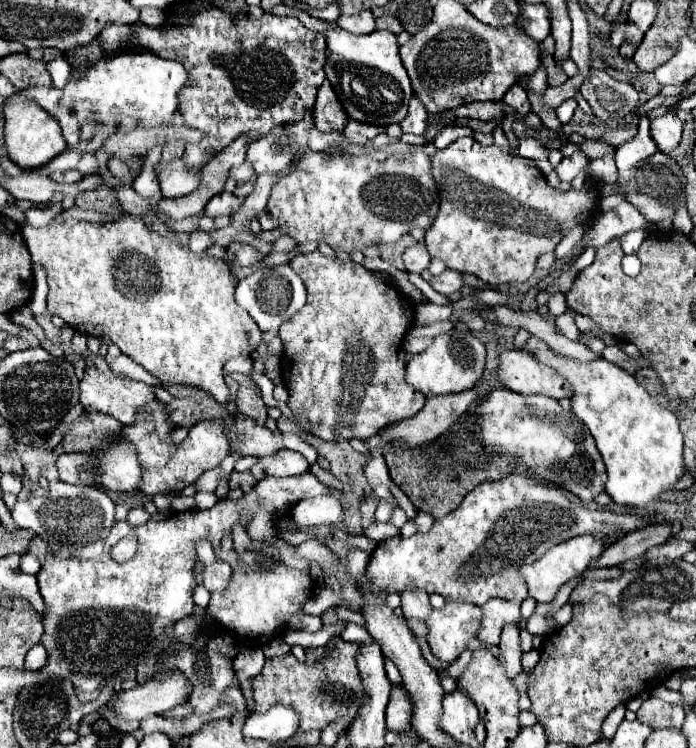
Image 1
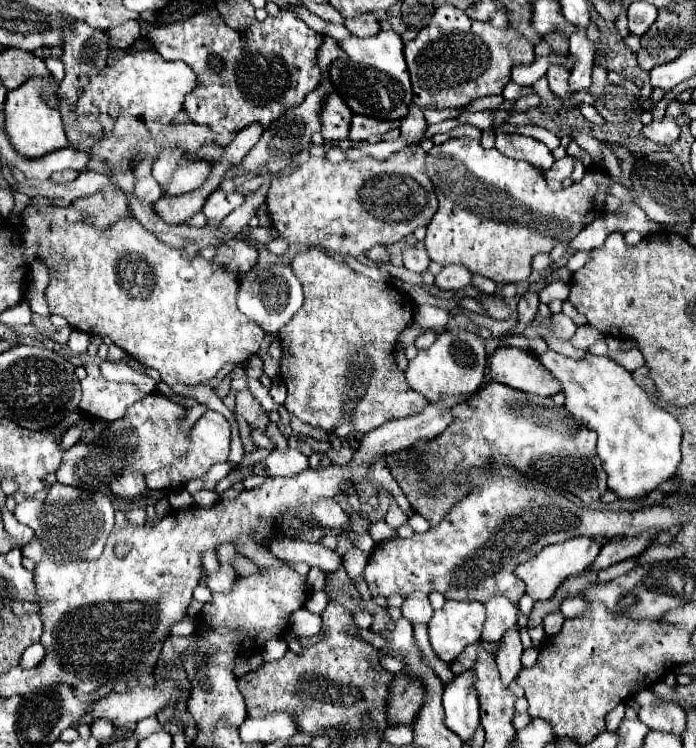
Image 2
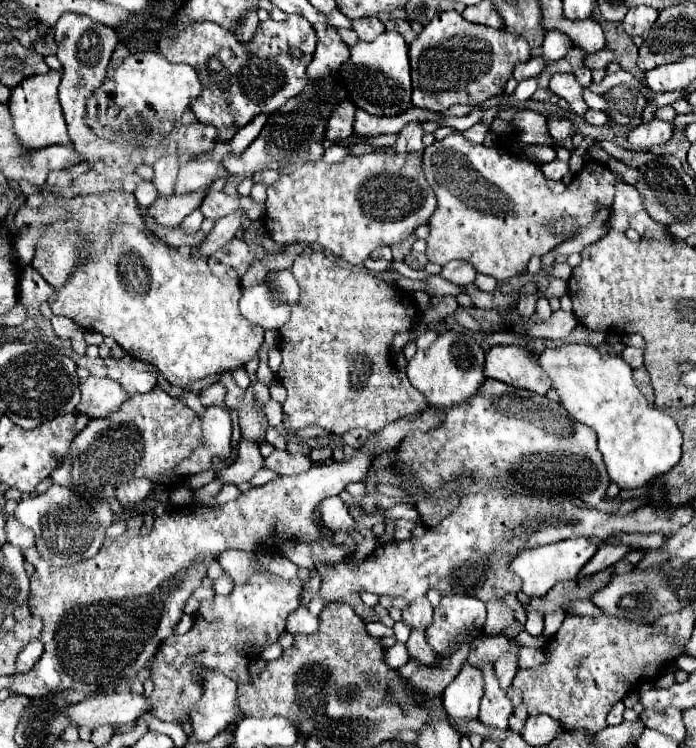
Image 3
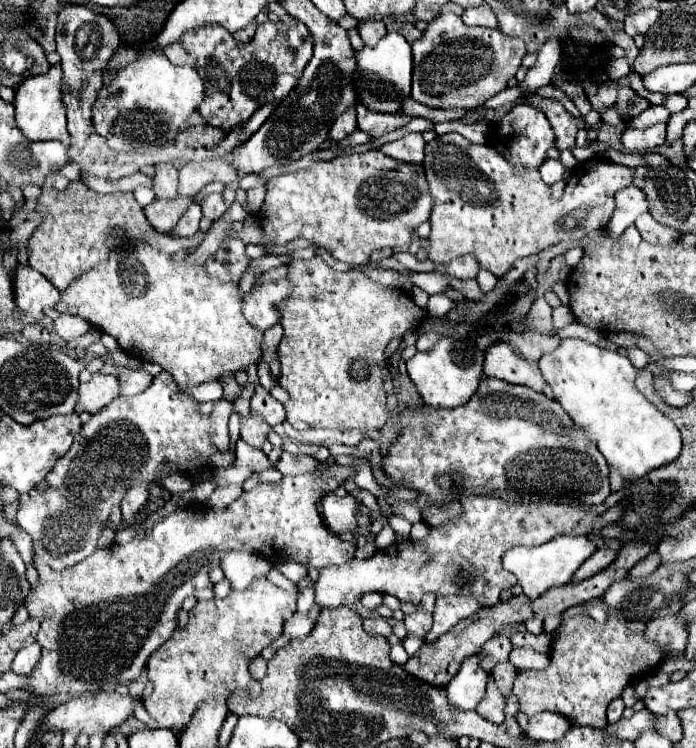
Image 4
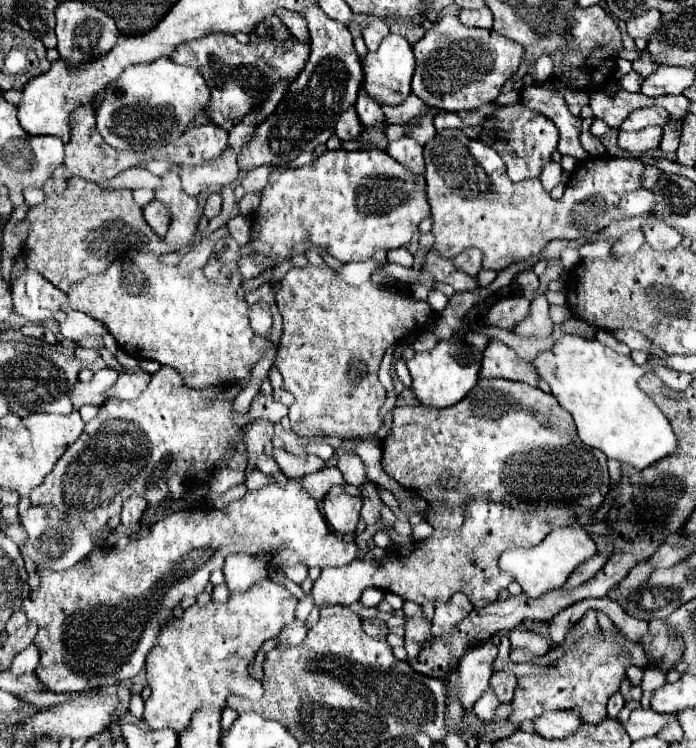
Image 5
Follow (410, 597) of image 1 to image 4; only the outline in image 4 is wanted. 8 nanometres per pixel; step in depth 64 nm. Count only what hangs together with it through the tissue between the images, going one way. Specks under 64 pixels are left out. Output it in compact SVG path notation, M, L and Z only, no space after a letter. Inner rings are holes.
M418 604L412 614L404 616L404 624L406 624L406 630L408 630L408 632L424 638L424 634L426 634L426 632L430 630L430 626L432 626L432 614L428 614L422 604Z

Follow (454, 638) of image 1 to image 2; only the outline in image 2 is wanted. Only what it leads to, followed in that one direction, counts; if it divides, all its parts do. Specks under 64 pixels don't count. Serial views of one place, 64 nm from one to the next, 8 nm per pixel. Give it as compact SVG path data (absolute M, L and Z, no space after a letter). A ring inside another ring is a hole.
M446 600L442 610L436 610L432 620L428 622L428 634L430 634L430 644L440 660L450 664L468 644L474 644L480 640L482 634L482 624L484 624L486 612L482 602L456 602L456 600Z

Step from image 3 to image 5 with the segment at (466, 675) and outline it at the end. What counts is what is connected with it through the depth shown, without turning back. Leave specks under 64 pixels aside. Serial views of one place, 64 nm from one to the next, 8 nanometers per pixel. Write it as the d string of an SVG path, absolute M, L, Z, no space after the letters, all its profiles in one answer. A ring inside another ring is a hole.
M484 642L476 648L470 648L466 656L458 664L458 680L456 680L456 694L462 702L464 710L472 710L476 700L484 694L488 688L490 676L492 676L492 660L496 658L496 648L492 642Z

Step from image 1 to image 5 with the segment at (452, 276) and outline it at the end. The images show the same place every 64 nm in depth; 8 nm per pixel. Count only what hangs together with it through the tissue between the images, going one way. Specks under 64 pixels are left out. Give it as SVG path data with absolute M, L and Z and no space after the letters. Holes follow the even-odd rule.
M468 248L466 252L462 252L454 258L454 264L458 270L462 270L474 278L482 268L482 252L478 248Z

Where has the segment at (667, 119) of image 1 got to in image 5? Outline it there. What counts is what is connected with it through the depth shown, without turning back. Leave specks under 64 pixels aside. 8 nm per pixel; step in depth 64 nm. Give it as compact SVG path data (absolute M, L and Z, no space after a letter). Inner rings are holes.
M646 126L638 132L620 132L618 134L618 146L630 154L642 154L646 150L658 148L662 140L662 128L660 126Z

